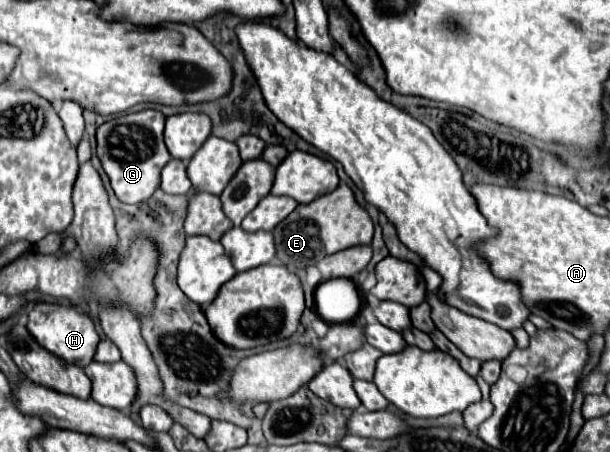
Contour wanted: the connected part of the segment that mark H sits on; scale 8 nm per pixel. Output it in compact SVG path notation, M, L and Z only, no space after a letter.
M36 303L28 313L26 329L30 331L30 335L34 335L40 347L60 357L62 361L74 363L76 367L82 367L82 369L92 361L96 345L100 341L94 329L94 323L88 315L80 315L74 307L60 307L56 303Z

